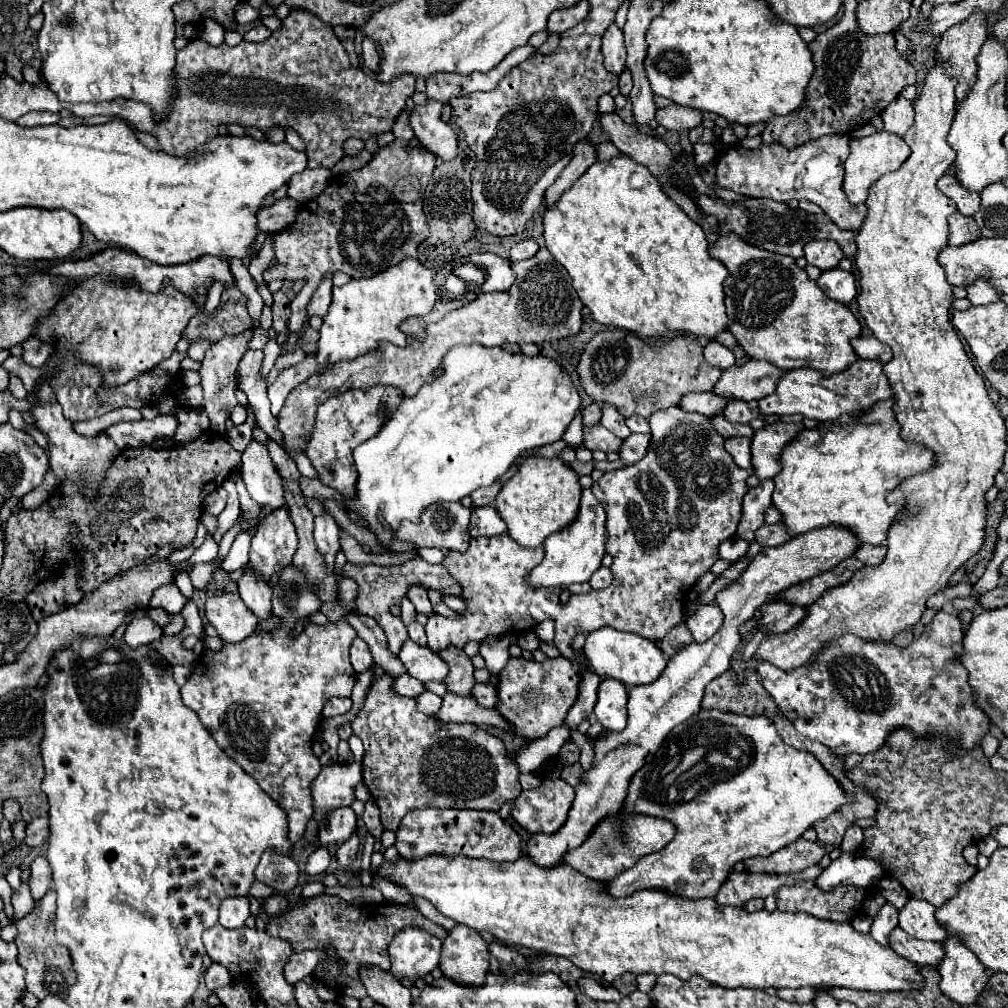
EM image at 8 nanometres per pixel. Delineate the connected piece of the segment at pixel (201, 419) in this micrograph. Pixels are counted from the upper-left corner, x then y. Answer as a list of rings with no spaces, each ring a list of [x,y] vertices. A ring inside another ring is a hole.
[[[181,408],[175,416],[179,418],[179,428],[173,436],[177,444],[187,444],[195,440],[201,432],[209,430],[209,416],[205,416],[203,408]]]

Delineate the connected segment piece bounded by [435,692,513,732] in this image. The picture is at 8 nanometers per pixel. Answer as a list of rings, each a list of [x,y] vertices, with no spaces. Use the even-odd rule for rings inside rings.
[[[447,692],[443,696],[443,706],[435,716],[441,722],[469,722],[469,724],[489,724],[513,732],[513,726],[495,710],[495,708],[481,708],[473,696],[459,696]]]

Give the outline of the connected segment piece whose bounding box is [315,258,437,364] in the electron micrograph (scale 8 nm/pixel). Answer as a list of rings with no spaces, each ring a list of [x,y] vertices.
[[[403,260],[401,264],[387,268],[381,276],[351,280],[341,288],[333,288],[333,302],[323,318],[319,350],[315,354],[319,364],[337,364],[341,358],[355,360],[387,340],[395,344],[407,344],[407,336],[401,332],[401,322],[415,314],[429,314],[435,306],[433,272],[419,260]]]

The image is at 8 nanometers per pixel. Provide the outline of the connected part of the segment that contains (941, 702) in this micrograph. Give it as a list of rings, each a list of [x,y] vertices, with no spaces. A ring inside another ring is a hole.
[[[945,610],[937,612],[933,622],[925,628],[923,636],[909,644],[907,648],[897,648],[893,644],[883,646],[879,642],[865,642],[851,634],[841,636],[831,648],[823,650],[809,664],[783,672],[771,664],[759,664],[757,672],[761,684],[773,696],[779,710],[795,724],[797,732],[825,744],[837,756],[847,756],[851,752],[869,754],[875,752],[887,738],[889,730],[899,726],[909,726],[919,736],[949,734],[961,742],[963,750],[971,750],[989,732],[989,718],[973,706],[971,688],[967,686],[969,672],[959,662],[963,656],[963,630],[959,616]]]

